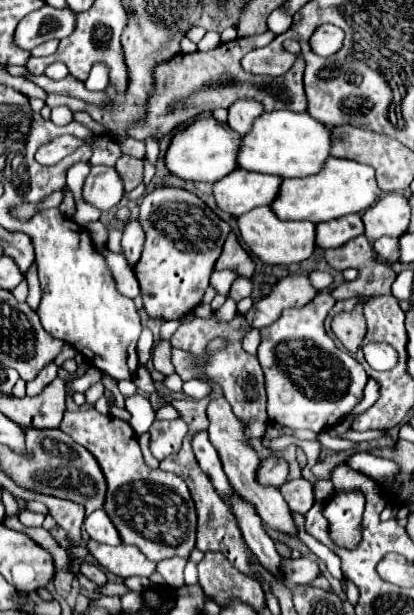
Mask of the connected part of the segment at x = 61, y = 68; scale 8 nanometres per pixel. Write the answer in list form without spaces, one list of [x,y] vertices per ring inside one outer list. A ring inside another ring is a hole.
[[[56,62],[56,64],[50,64],[44,74],[46,74],[48,78],[52,78],[52,80],[62,80],[62,78],[66,78],[70,72],[68,72],[68,68],[66,68],[64,64]]]

